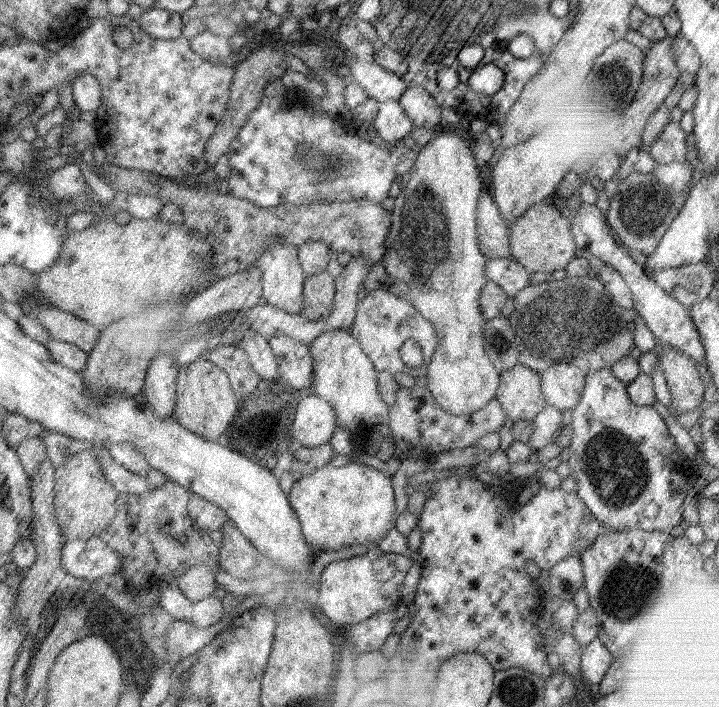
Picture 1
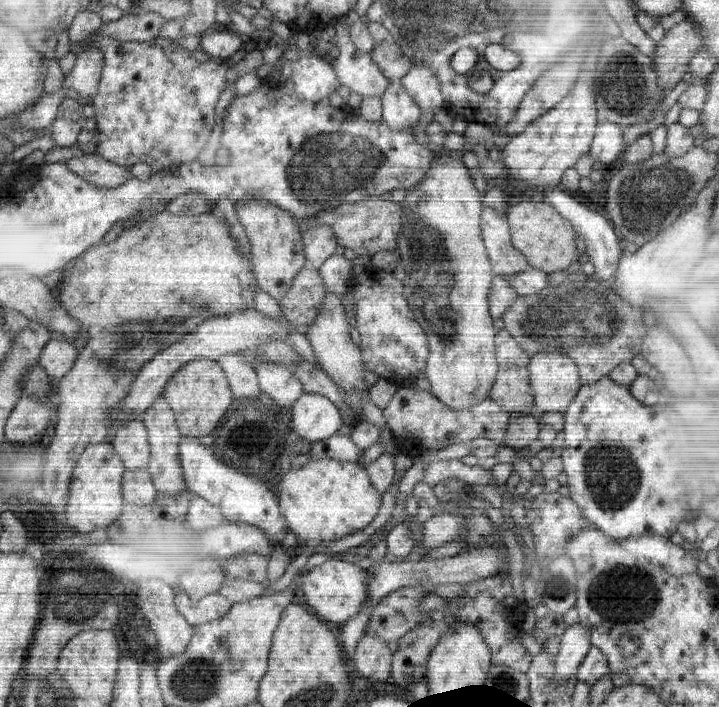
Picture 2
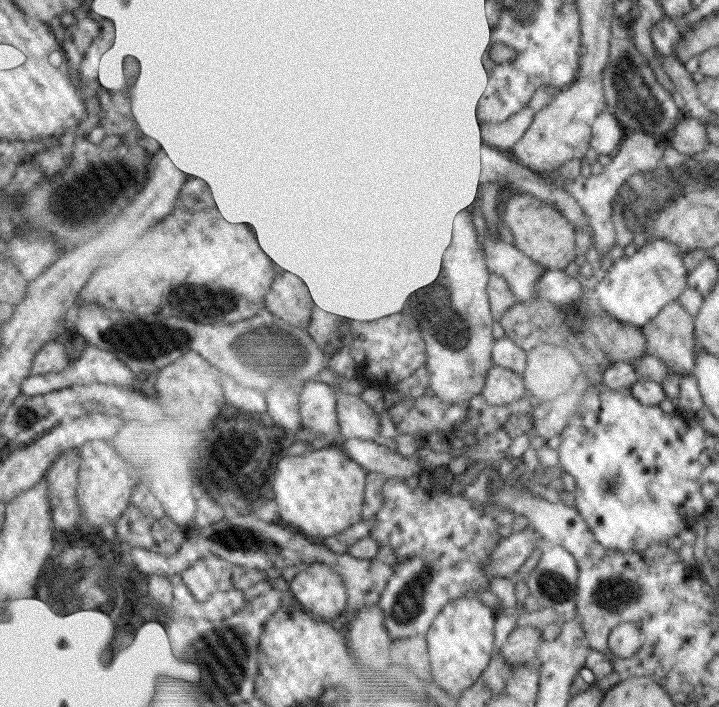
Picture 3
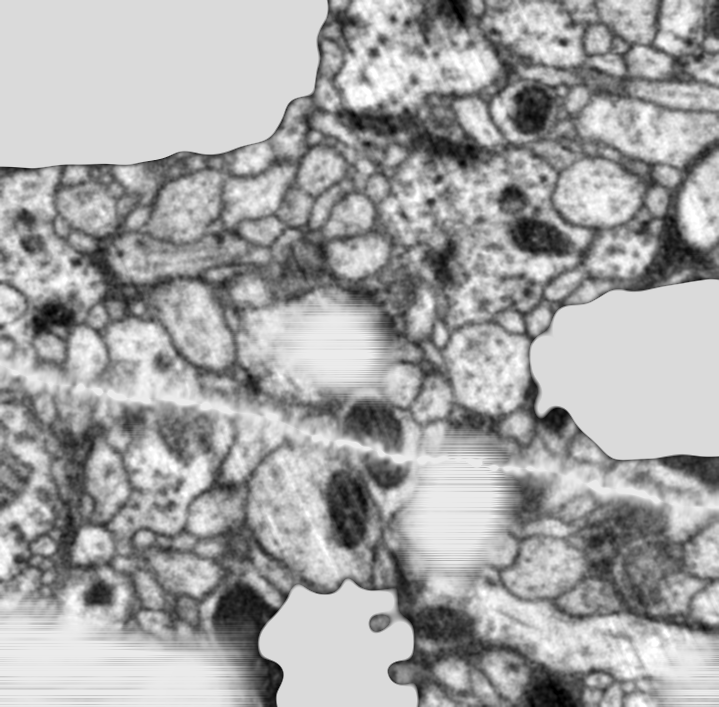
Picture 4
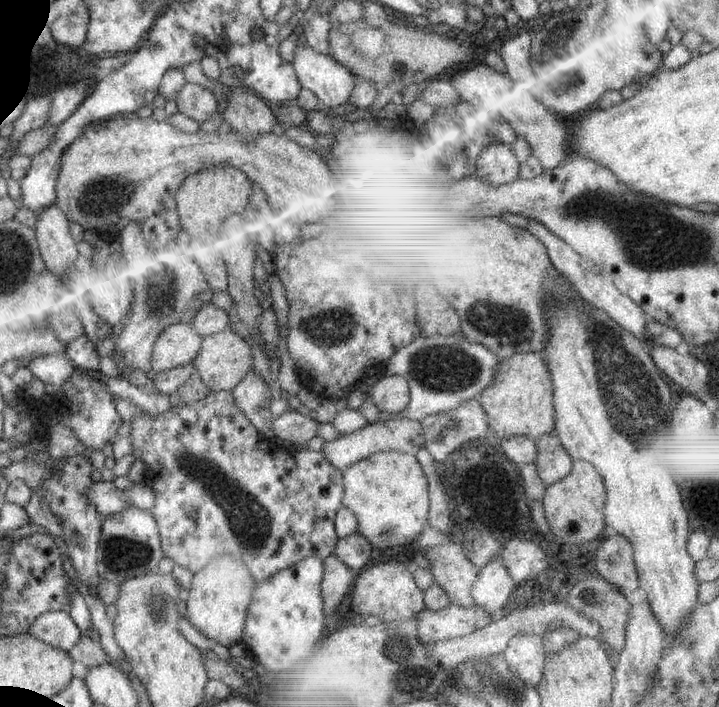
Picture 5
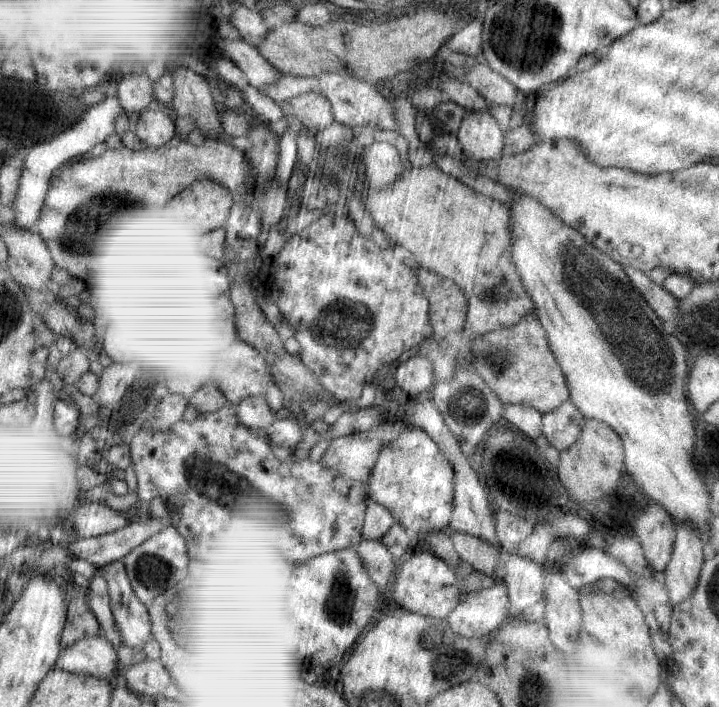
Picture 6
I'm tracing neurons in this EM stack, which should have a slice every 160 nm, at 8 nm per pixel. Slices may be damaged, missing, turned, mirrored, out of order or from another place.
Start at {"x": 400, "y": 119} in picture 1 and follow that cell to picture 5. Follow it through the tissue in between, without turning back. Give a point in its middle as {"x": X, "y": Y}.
{"x": 333, "y": 84}

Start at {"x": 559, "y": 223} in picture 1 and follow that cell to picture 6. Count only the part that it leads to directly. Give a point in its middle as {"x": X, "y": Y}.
{"x": 204, "y": 206}

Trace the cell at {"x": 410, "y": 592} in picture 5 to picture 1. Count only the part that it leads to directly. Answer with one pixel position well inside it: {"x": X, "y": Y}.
{"x": 349, "y": 591}

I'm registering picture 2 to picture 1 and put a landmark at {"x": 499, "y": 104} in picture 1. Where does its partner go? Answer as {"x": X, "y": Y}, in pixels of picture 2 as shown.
{"x": 499, "y": 104}

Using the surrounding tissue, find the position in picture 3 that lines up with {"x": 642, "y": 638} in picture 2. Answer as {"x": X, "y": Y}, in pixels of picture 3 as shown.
{"x": 642, "y": 638}

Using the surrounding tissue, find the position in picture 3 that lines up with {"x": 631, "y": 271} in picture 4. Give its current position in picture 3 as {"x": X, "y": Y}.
{"x": 376, "y": 644}

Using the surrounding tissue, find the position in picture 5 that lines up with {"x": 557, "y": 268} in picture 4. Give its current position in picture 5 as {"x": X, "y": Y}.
{"x": 288, "y": 569}

